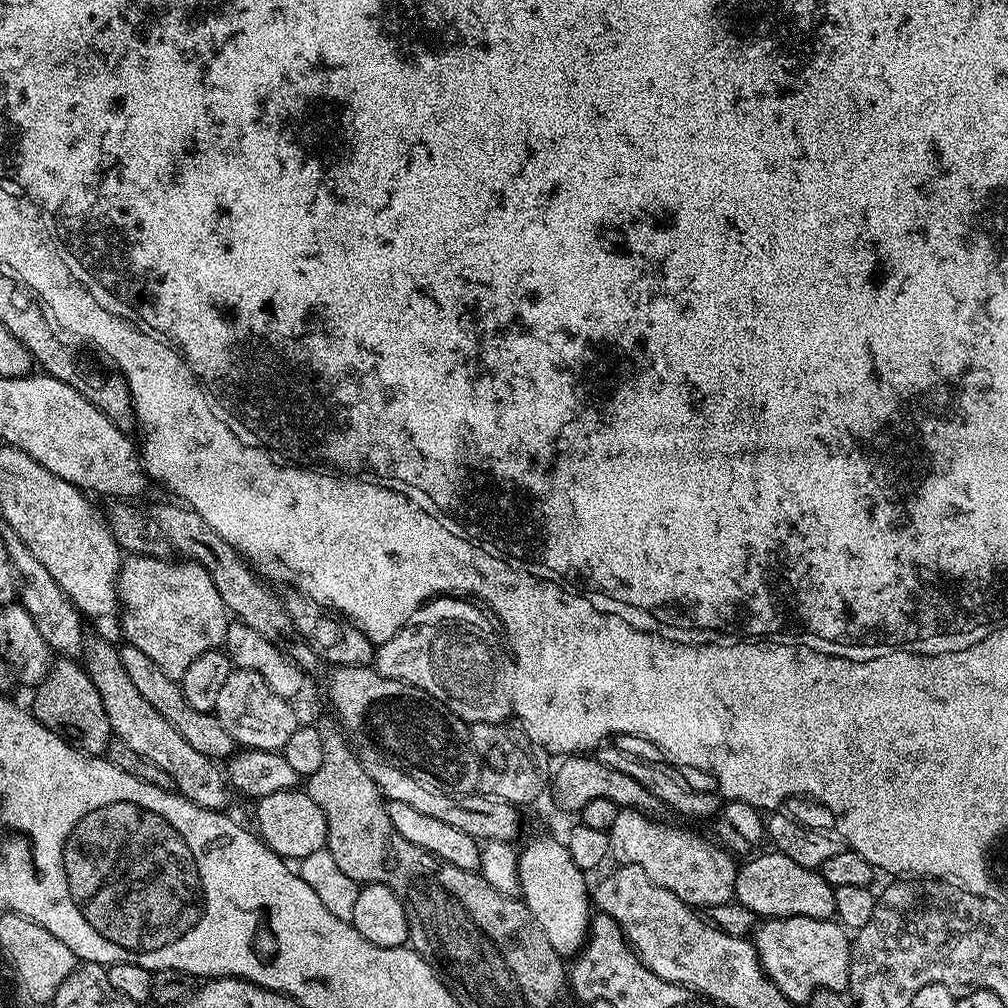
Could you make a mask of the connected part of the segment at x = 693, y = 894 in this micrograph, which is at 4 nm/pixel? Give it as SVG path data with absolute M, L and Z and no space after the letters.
M621 808L618 818L614 818L614 826L608 832L608 841L612 847L611 855L617 856L620 864L633 864L642 870L658 886L678 894L682 902L692 905L697 910L707 910L719 904L731 901L736 895L736 869L738 867L733 853L720 847L715 839L707 835L699 836L696 832L687 832L684 828L675 828L672 824L663 824L647 812L638 808Z

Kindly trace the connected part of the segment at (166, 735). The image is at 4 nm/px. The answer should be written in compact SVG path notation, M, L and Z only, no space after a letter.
M89 639L82 653L82 666L88 671L90 682L98 689L98 694L102 694L102 706L106 706L106 718L110 718L115 739L126 742L130 750L142 754L142 758L150 758L154 766L166 770L175 791L190 802L215 812L227 809L230 788L221 769L220 772L216 769L219 767L211 756L198 754L198 750L194 750L194 746L190 746L190 742L186 742L186 738L182 738L182 734L178 734L178 730L174 730L174 726L170 726L170 722L166 722L166 718L162 718L162 714L142 698L142 694L138 694L122 666L117 645Z

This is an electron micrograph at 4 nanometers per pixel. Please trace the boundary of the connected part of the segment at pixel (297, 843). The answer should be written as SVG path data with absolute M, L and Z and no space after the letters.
M299 787L279 788L274 794L259 797L255 804L255 831L274 854L284 857L289 862L299 862L326 847L326 814L322 814L322 806L318 806L318 802L314 802L314 798L310 798L307 791Z

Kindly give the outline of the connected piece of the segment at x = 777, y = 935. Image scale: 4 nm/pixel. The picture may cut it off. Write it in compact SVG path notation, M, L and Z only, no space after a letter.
M805 916L765 919L755 929L754 947L763 975L793 1005L803 1005L811 1000L813 992L821 988L838 993L847 989L852 945L844 925L835 919L819 920Z

